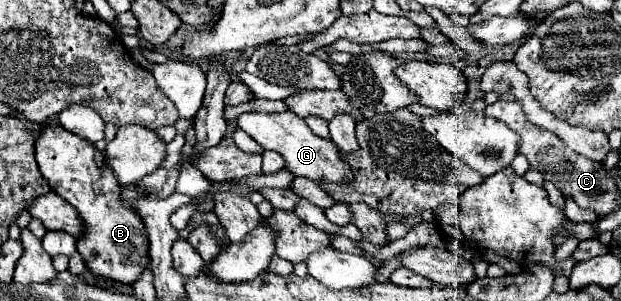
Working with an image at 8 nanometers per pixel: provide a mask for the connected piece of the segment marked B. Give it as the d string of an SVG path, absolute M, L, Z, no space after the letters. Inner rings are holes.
M46 125L36 137L36 163L40 167L42 177L50 183L52 191L66 199L70 205L76 207L82 221L86 223L84 237L78 239L78 251L84 257L88 269L100 277L108 277L112 281L120 283L134 283L140 271L146 267L148 259L148 235L144 223L138 219L134 211L124 207L120 203L120 183L116 181L112 169L106 165L104 155L100 151L100 161L96 161L96 147L88 143L86 139L80 139L78 135L72 135L70 131L64 131L60 125Z

